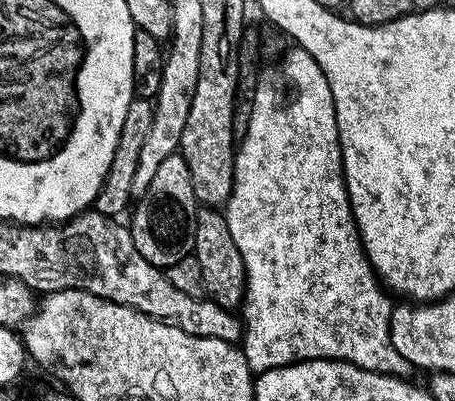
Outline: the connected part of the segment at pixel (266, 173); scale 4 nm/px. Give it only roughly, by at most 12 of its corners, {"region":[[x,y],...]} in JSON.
{"region":[[259,80],[224,206],[251,373],[409,378],[332,87]]}

